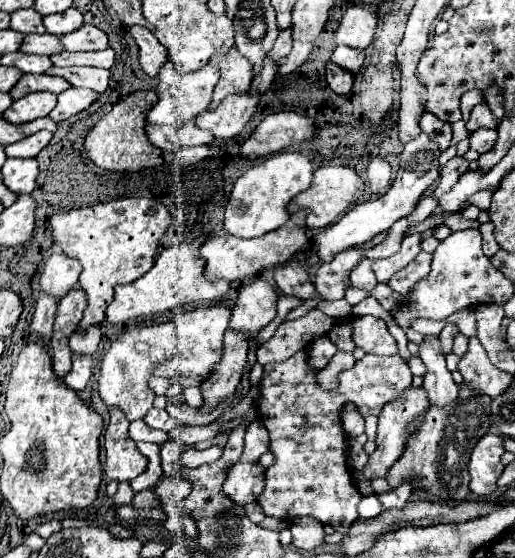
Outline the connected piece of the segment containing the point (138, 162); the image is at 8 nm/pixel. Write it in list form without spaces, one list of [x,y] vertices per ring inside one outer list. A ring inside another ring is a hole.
[[[148,89],[148,91],[136,91],[118,101],[110,113],[106,113],[94,127],[88,129],[86,133],[86,153],[88,157],[102,169],[110,171],[140,171],[146,167],[156,167],[166,161],[174,161],[174,155],[154,147],[146,133],[144,133],[144,115],[148,107],[158,99],[158,93]]]

